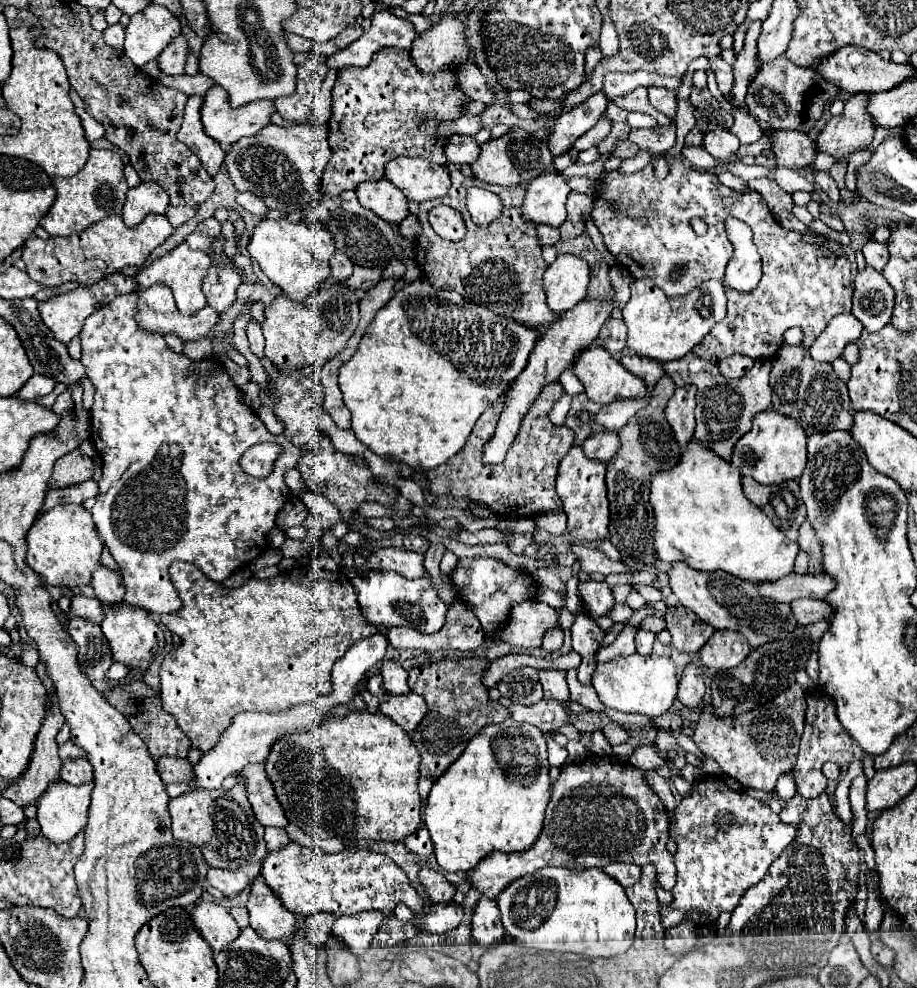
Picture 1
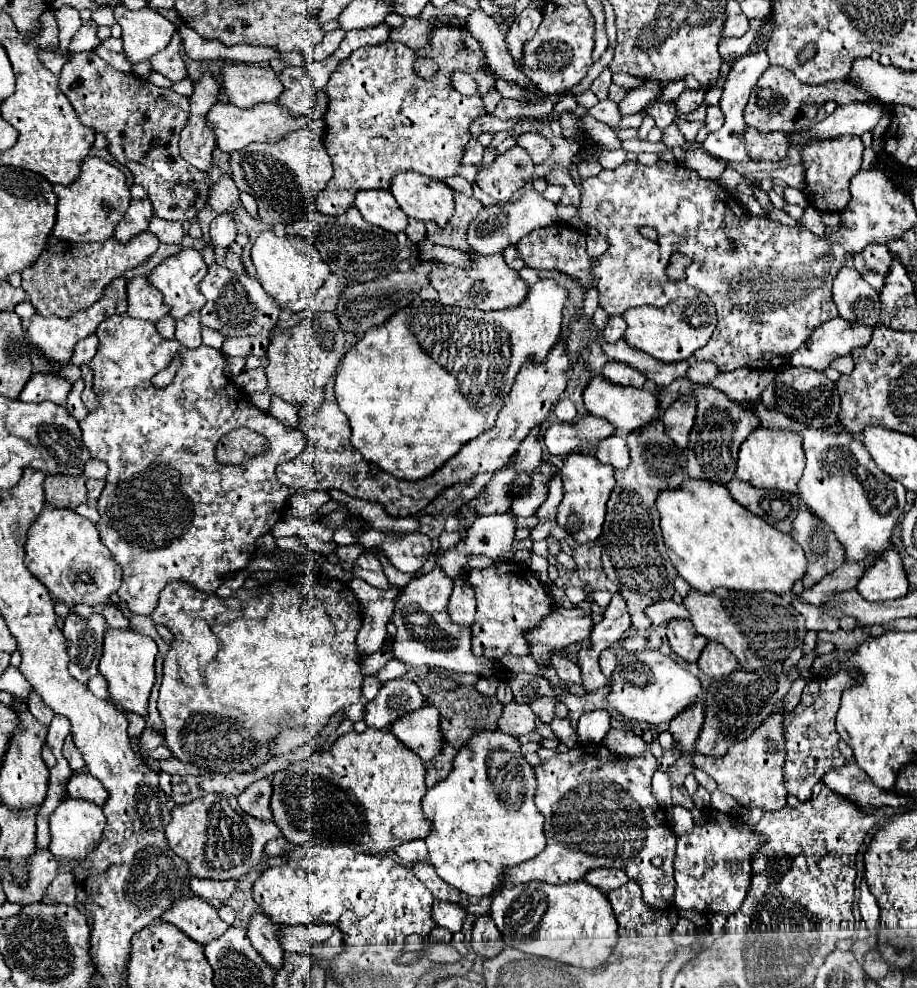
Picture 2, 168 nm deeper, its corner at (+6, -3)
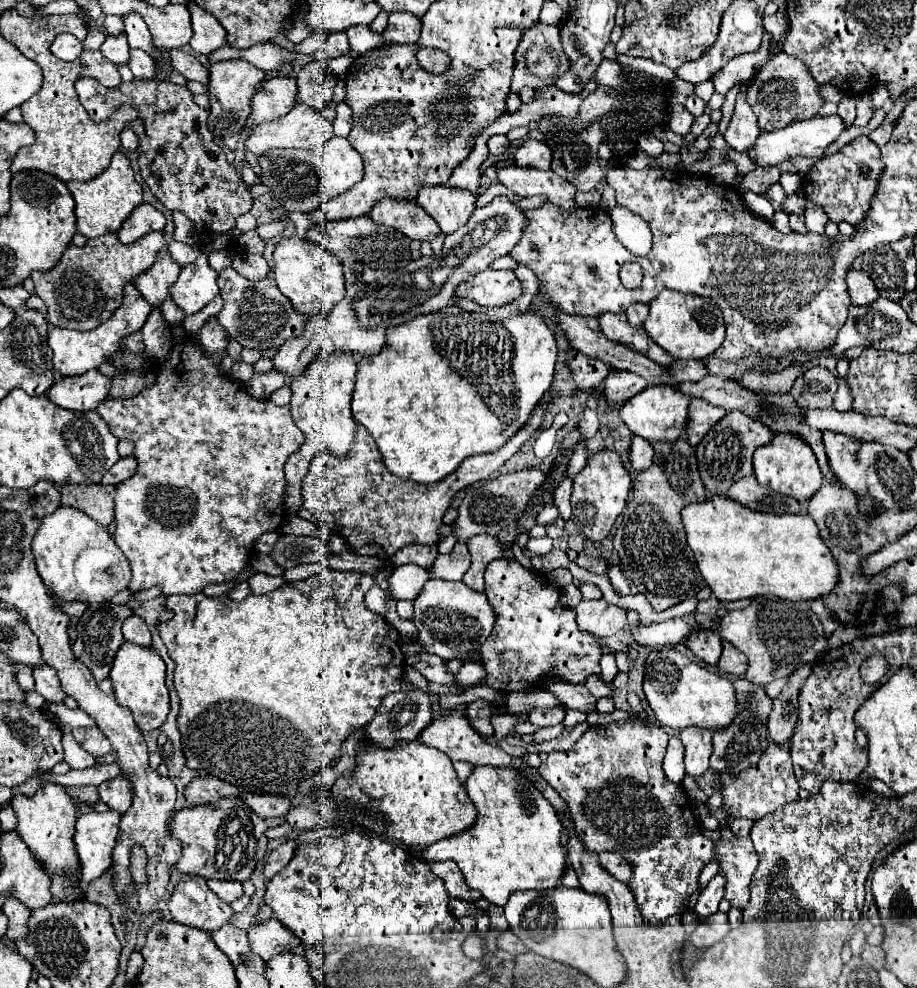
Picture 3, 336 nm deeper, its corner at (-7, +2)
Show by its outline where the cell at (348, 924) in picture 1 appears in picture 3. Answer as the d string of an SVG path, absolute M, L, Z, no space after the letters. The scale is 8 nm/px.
M276 918L248 928L248 942L252 946L252 952L258 954L264 962L268 962L280 952L300 946L300 940L290 930L286 930L286 926Z

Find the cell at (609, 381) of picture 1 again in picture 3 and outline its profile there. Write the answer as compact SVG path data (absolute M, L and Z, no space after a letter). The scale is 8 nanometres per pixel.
M648 386L636 394L636 398L630 398L630 402L620 406L620 418L636 436L648 442L676 442L686 436L684 428L688 424L688 404L690 396L672 386Z

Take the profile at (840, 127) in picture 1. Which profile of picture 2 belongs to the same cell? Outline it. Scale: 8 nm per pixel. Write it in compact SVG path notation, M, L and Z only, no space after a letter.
M843 135L839 139L815 139L803 149L803 165L807 171L807 187L805 195L809 199L809 205L821 211L841 211L847 207L849 193L849 181L853 175L861 169L861 157L863 157L863 141L857 135Z

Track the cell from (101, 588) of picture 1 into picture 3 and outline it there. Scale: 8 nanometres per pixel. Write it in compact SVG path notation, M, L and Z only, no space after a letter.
M130 616L130 618L124 622L122 632L124 632L124 642L138 644L138 646L146 646L146 648L152 646L150 630L148 630L148 626L144 624L144 620L142 620L140 616Z

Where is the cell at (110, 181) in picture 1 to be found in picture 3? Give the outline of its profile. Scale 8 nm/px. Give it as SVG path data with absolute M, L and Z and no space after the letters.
M116 152L112 156L110 166L100 176L92 178L88 182L72 180L72 182L66 182L66 186L76 200L78 232L84 234L86 238L98 238L106 232L118 232L120 226L124 224L124 220L132 214L132 210L142 204L142 186L136 182L130 160L122 152Z

